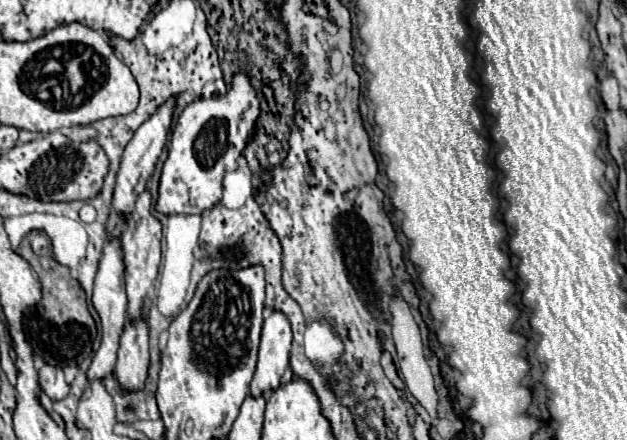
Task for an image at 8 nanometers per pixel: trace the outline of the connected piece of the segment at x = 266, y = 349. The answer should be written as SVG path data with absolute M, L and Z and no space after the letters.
M271 312L265 318L259 346L259 362L251 382L251 396L259 398L279 388L279 380L289 366L291 326L281 312Z

